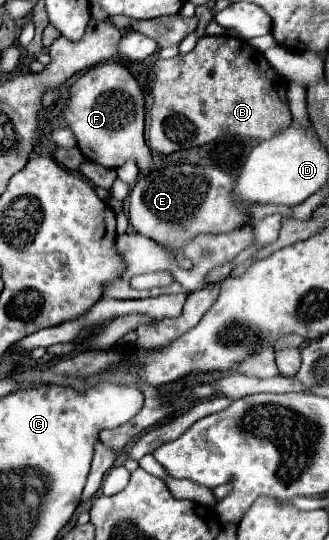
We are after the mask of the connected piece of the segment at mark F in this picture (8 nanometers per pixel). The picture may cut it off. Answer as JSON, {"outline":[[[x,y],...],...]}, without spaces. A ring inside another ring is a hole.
{"outline":[[[106,62],[106,64],[98,64],[90,70],[86,70],[74,82],[72,96],[68,98],[68,104],[64,106],[64,120],[76,134],[78,148],[84,154],[84,158],[88,158],[104,168],[120,168],[128,160],[134,160],[138,170],[146,172],[152,162],[152,154],[144,142],[144,104],[146,104],[146,100],[144,100],[140,82],[130,74],[130,70],[118,62]]]}

